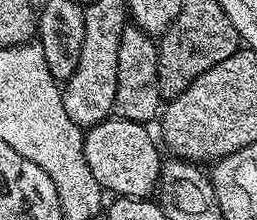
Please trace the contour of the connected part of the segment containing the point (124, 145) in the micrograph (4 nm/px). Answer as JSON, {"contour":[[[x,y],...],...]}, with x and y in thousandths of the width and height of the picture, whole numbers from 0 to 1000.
{"contour":[[[432,527],[331,595],[327,727],[342,727],[342,764],[401,868],[432,864],[432,886],[463,900],[564,905],[611,868],[638,718],[615,705],[619,650],[599,650],[568,591],[556,559]]]}

